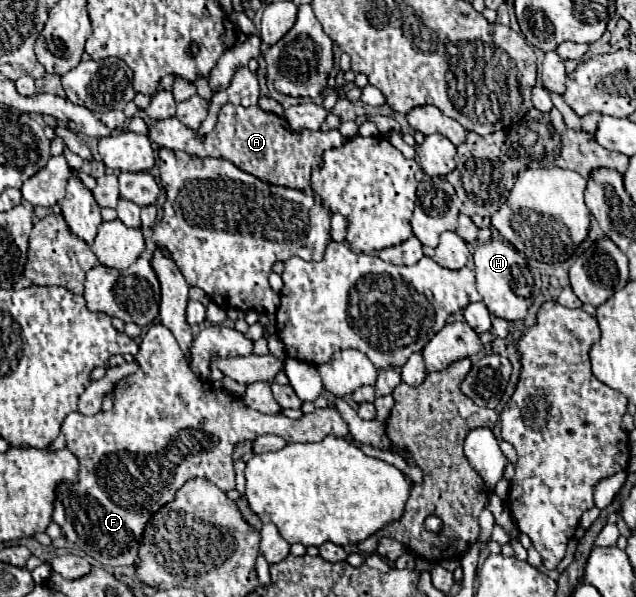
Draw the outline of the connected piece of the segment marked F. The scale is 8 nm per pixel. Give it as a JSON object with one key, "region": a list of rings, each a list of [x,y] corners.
{"region":[[[150,325],[146,337],[140,343],[136,355],[140,369],[134,375],[128,375],[120,381],[112,395],[116,397],[112,411],[100,411],[98,415],[82,415],[78,411],[70,413],[56,441],[50,443],[48,451],[60,451],[66,447],[72,449],[74,457],[80,463],[76,483],[60,483],[54,497],[54,523],[60,525],[64,537],[82,549],[86,555],[94,557],[102,565],[110,567],[136,567],[138,565],[138,543],[142,543],[142,531],[150,521],[154,511],[160,511],[166,503],[174,501],[174,495],[182,483],[204,477],[222,491],[236,487],[232,451],[240,441],[254,441],[260,435],[272,433],[284,437],[288,443],[318,443],[328,435],[348,437],[348,425],[334,407],[316,409],[310,415],[304,415],[298,421],[292,421],[278,415],[266,415],[250,409],[242,399],[228,395],[226,391],[212,389],[208,381],[198,379],[184,357],[184,351],[178,347],[174,335],[162,325]]]}

